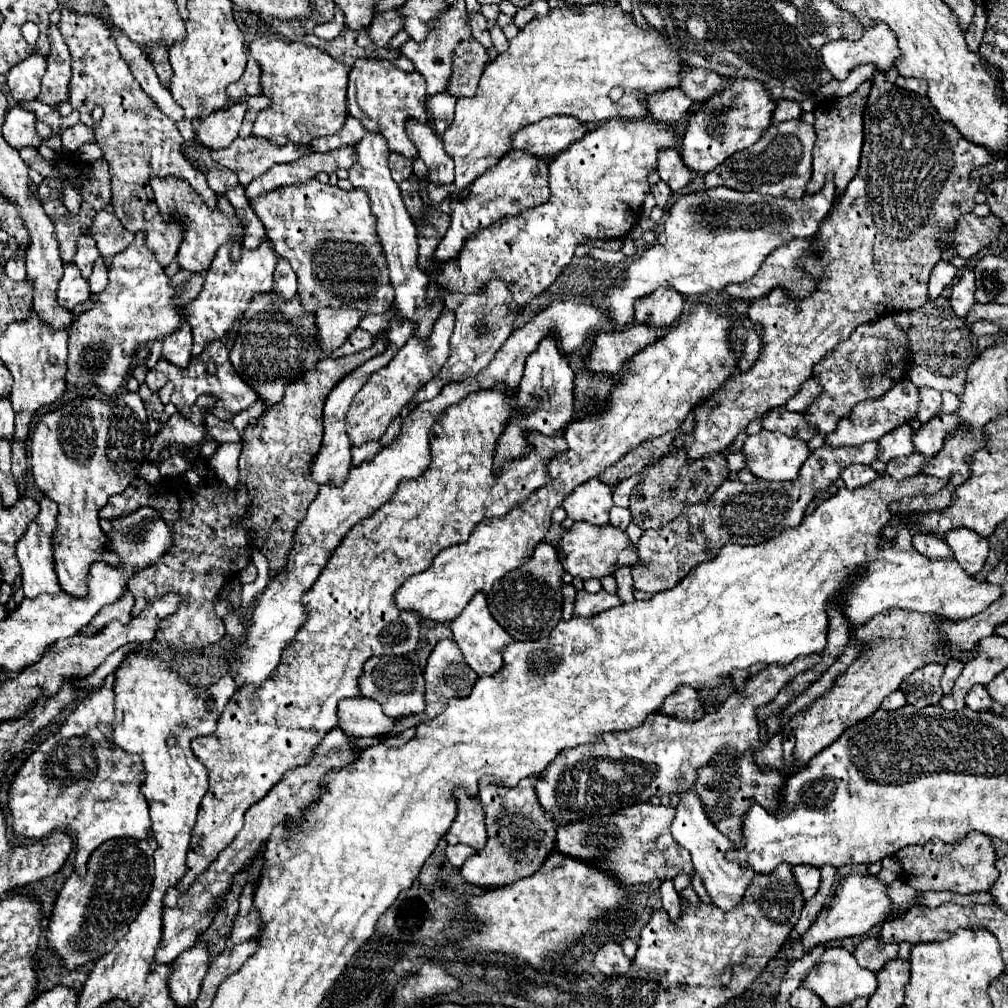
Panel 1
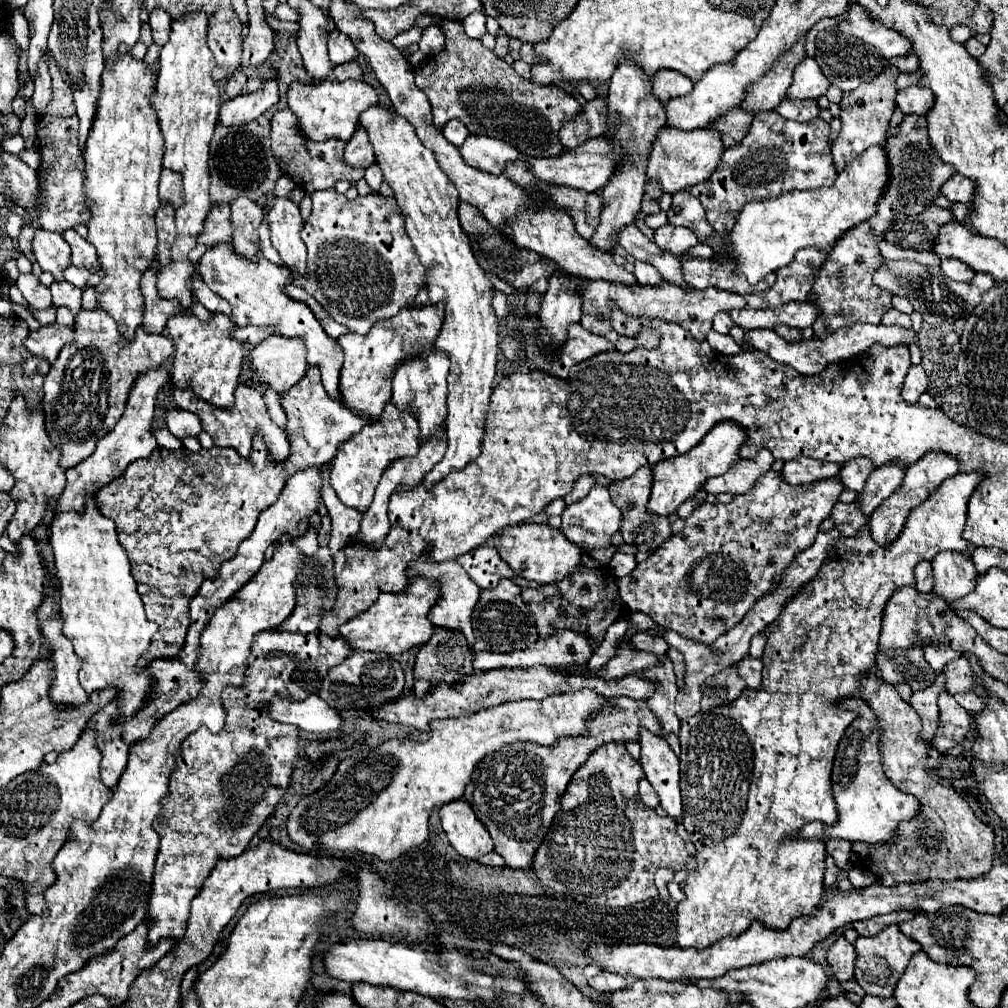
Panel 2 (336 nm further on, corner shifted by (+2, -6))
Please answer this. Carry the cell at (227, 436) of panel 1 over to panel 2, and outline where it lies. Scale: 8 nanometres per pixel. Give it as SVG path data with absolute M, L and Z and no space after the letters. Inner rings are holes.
M179 408L167 412L167 428L179 440L183 440L187 436L199 436L203 432L199 416L185 412L185 410L179 410Z

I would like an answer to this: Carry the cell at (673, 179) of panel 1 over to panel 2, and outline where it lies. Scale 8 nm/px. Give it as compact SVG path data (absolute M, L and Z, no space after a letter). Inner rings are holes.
M687 190L673 194L671 206L667 210L667 218L673 226L689 228L699 238L699 242L705 242L707 238L713 236L713 228L705 218L705 210L701 202Z

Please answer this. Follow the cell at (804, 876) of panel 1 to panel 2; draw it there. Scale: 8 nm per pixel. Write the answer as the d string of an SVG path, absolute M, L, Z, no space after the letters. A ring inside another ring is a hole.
M827 856L825 858L825 864L827 864L827 868L825 868L825 888L829 890L831 886L835 886L835 882L837 882L837 878L839 878L839 868L835 866L835 862L833 862L833 858L831 856Z

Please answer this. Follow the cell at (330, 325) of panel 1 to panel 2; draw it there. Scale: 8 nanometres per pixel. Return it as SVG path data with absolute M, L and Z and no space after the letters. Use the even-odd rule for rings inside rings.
M271 336L251 352L251 362L261 382L267 382L279 394L289 390L307 372L303 338Z

